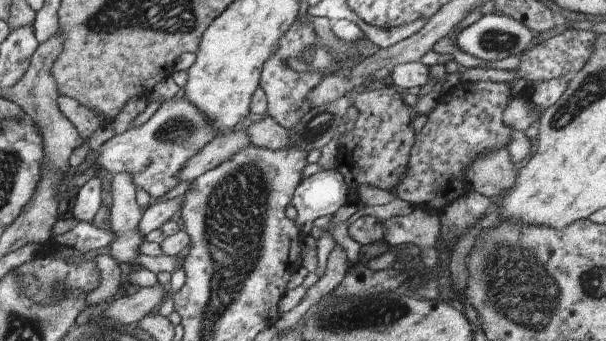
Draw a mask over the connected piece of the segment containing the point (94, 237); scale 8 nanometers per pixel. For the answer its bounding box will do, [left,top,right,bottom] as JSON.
[54,221,114,255]

